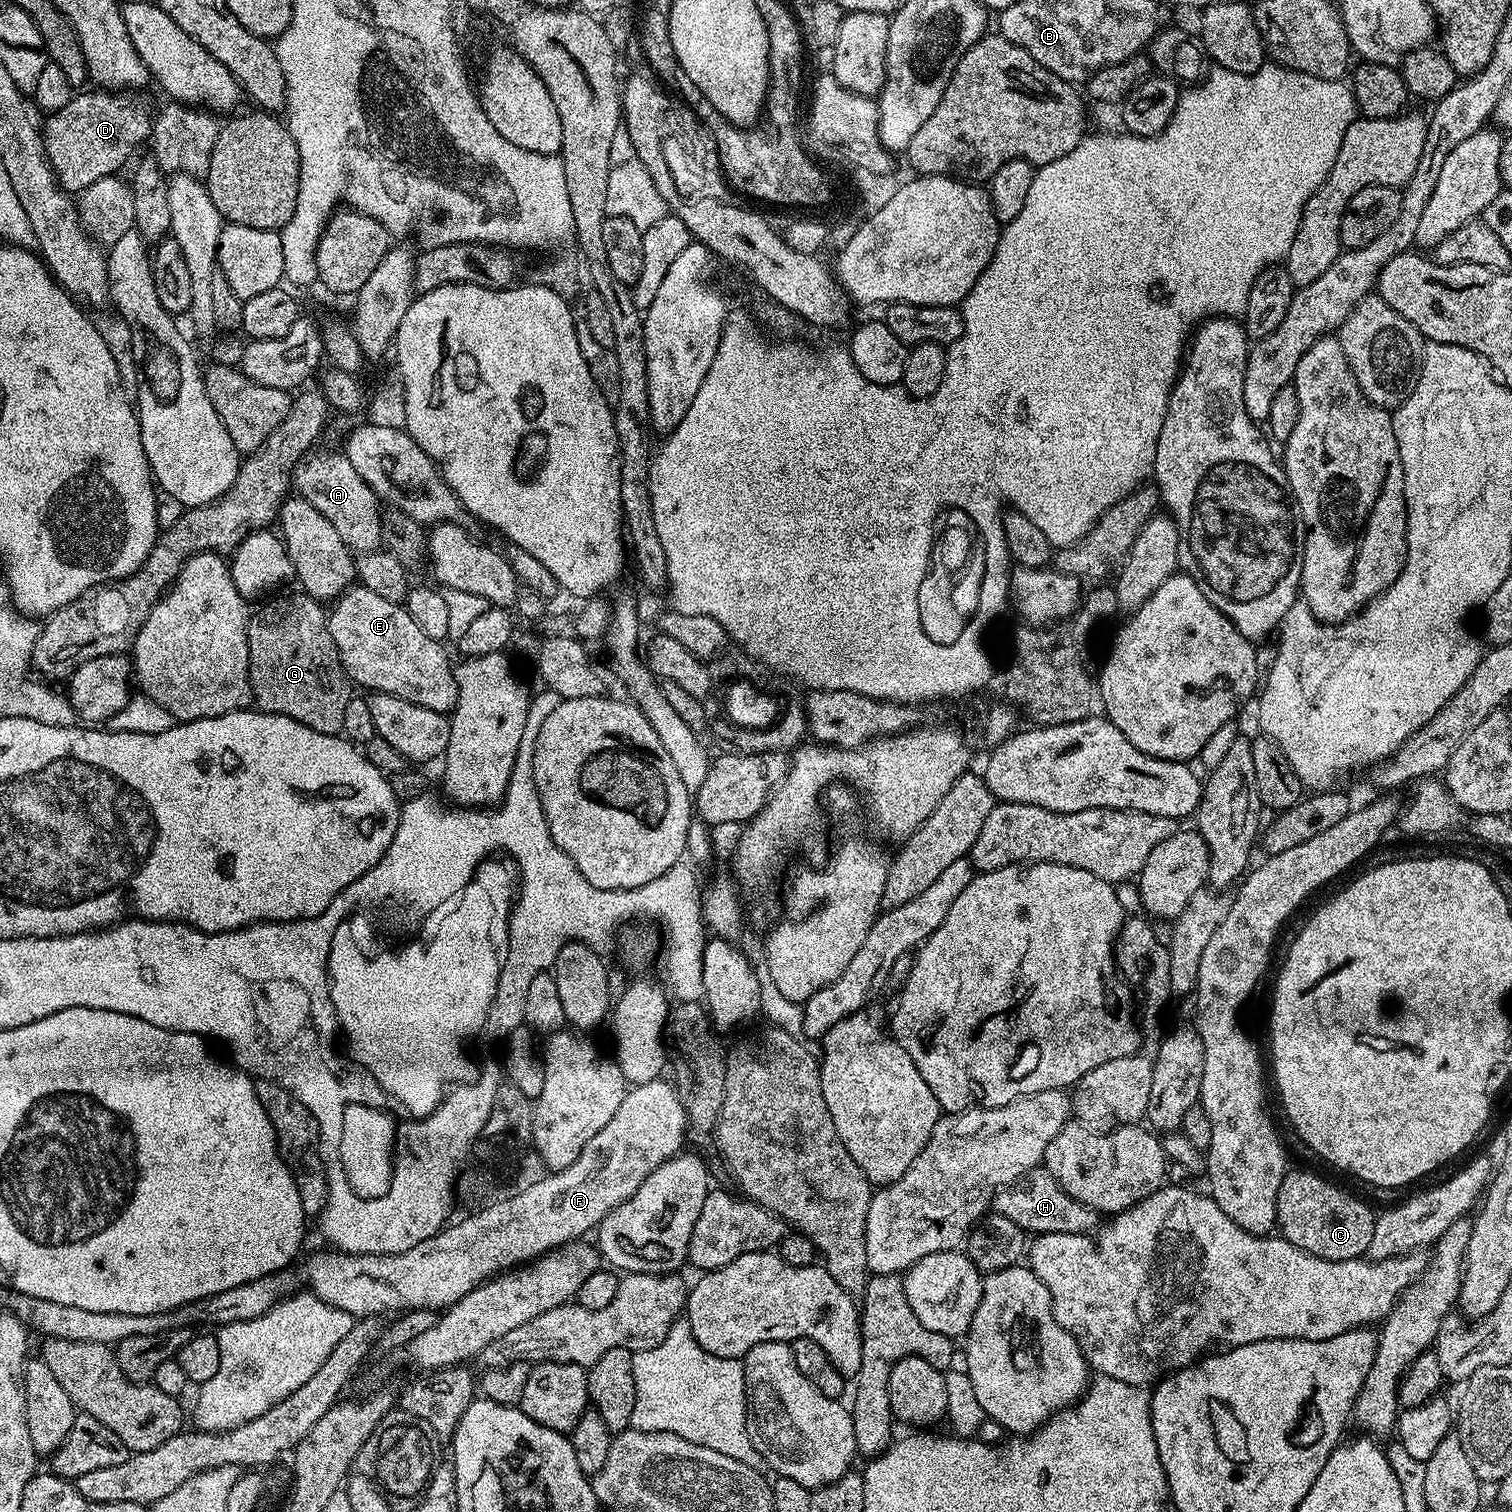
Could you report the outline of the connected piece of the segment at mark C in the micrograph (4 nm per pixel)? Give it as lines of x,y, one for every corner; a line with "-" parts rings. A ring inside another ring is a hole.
1312,1172
1284,1173
1276,1195
1276,1222
1283,1239
1323,1260
1358,1260
1374,1238
1376,1216
1356,1196

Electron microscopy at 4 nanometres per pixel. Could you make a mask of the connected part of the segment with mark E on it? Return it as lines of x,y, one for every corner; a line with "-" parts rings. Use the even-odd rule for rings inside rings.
353,586
331,605
328,629
353,685
361,684
372,692
406,698
406,702
426,706
426,710
448,714
455,708
460,687
454,664
444,653
445,645
430,638
430,634
410,618
404,604
386,602
386,598
374,594
374,590

